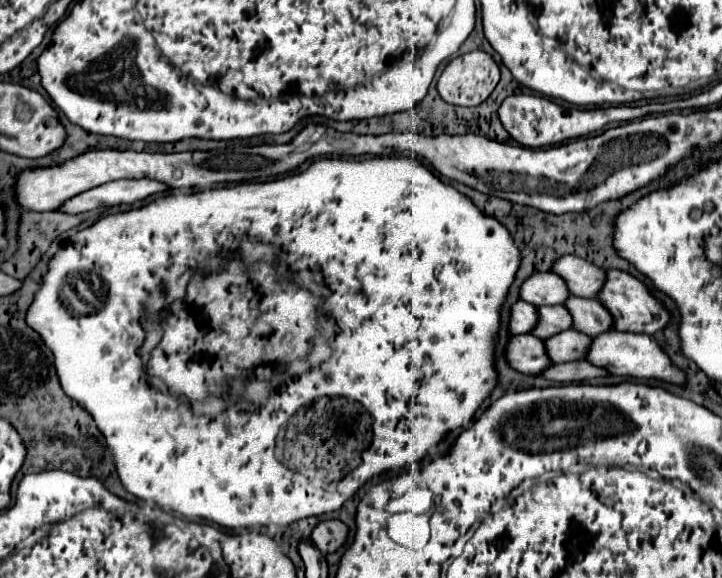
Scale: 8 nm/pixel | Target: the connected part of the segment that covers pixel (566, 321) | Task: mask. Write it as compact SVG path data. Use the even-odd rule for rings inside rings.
M542 306L538 310L540 310L540 322L536 322L536 330L532 330L536 338L546 340L558 334L560 330L572 328L572 316L564 306Z

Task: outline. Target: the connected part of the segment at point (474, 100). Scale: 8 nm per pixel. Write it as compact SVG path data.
M470 52L454 58L438 80L438 92L448 104L478 106L500 80L500 68L486 52Z

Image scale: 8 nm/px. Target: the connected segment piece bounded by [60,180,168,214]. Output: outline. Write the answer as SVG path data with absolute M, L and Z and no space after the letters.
M114 180L70 198L60 210L66 214L80 214L86 210L102 208L102 206L136 204L152 194L166 192L166 190L168 186L156 180Z

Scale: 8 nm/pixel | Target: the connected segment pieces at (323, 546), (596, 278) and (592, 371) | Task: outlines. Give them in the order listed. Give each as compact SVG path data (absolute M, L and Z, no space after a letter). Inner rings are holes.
M322 520L312 528L310 534L314 546L322 554L338 550L346 542L346 536L348 536L348 528L340 520Z
M566 254L564 258L560 258L560 262L556 262L552 272L564 278L570 294L582 296L582 298L596 298L596 294L600 292L606 280L606 274L602 268L596 268L594 264L572 254Z
M564 362L564 364L552 364L548 370L542 374L546 380L554 382L582 382L582 380L592 380L598 376L606 376L608 372L604 368L596 368L592 364L584 362Z

